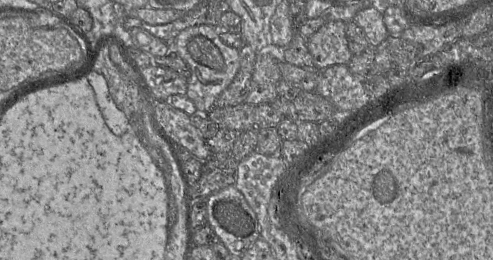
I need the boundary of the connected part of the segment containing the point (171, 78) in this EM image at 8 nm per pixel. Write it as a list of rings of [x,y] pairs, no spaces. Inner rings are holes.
[[[151,65],[139,70],[155,101],[166,101],[173,95],[186,95],[188,80],[176,71],[159,65]]]

